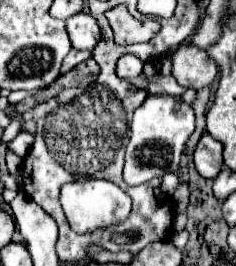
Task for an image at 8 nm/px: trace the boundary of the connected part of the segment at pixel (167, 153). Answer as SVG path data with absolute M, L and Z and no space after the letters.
M149 95L145 103L133 113L131 141L125 153L123 179L127 185L141 185L153 177L177 171L181 151L195 131L193 109L175 95Z

